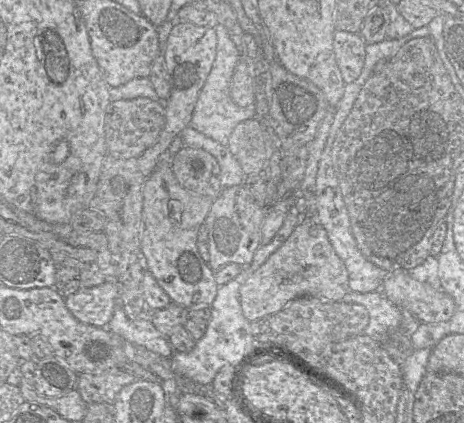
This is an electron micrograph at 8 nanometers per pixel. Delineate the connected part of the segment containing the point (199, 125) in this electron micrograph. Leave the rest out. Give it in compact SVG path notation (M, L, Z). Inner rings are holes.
M222 24L216 25L214 29L217 35L216 57L205 84L199 93L189 126L227 146L234 128L244 120L256 118L257 113L254 105L240 107L231 98L231 80L240 60L240 53Z

